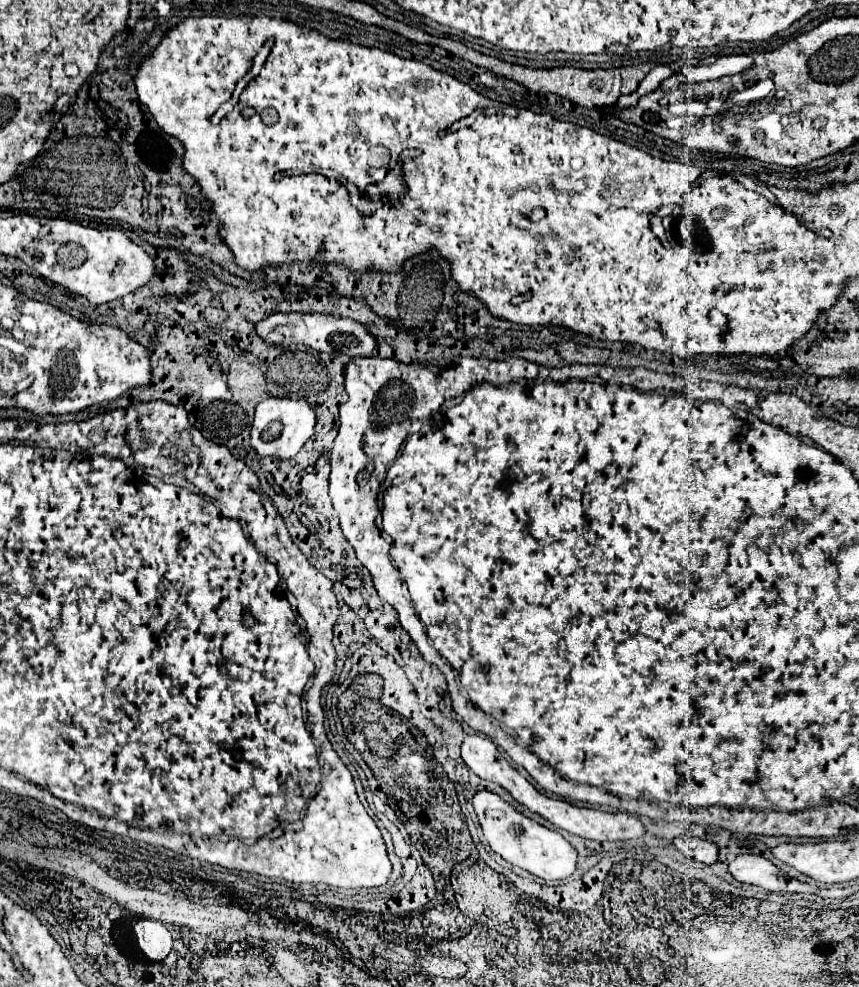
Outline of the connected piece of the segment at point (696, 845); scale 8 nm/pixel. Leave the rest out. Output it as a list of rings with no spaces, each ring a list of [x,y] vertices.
[[[679,836],[673,840],[673,844],[691,860],[701,862],[701,864],[713,864],[717,860],[717,846],[709,840],[703,838],[695,838],[695,836]]]

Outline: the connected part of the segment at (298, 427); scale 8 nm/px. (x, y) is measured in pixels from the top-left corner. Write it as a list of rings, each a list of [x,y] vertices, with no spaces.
[[[267,398],[255,408],[255,422],[251,428],[251,446],[257,456],[277,456],[293,458],[303,448],[303,444],[313,436],[315,412],[305,400],[289,398]]]

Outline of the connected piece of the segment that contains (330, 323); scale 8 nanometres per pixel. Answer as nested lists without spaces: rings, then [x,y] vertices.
[[[275,312],[265,320],[255,324],[255,332],[269,344],[269,346],[291,346],[291,344],[305,344],[317,352],[341,352],[347,356],[371,356],[377,348],[377,340],[367,332],[367,328],[349,318],[335,318],[325,314],[301,314],[301,312]]]

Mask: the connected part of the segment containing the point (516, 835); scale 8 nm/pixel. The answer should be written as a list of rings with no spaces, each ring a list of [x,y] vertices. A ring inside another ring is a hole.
[[[481,790],[473,796],[473,808],[491,850],[499,854],[505,862],[527,870],[543,880],[563,880],[575,872],[577,852],[559,832],[553,832],[539,822],[525,818],[497,794],[487,790]]]

